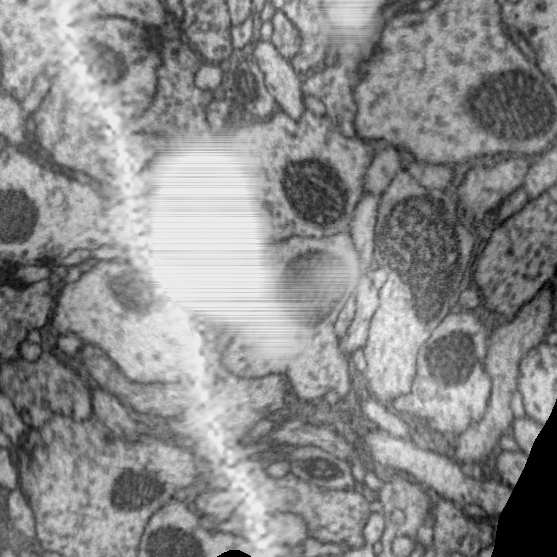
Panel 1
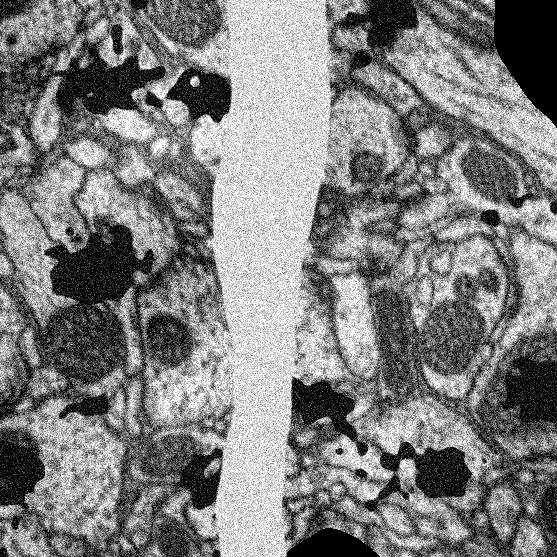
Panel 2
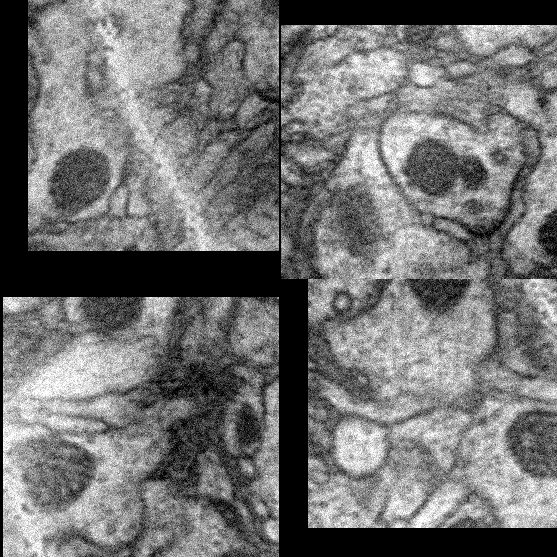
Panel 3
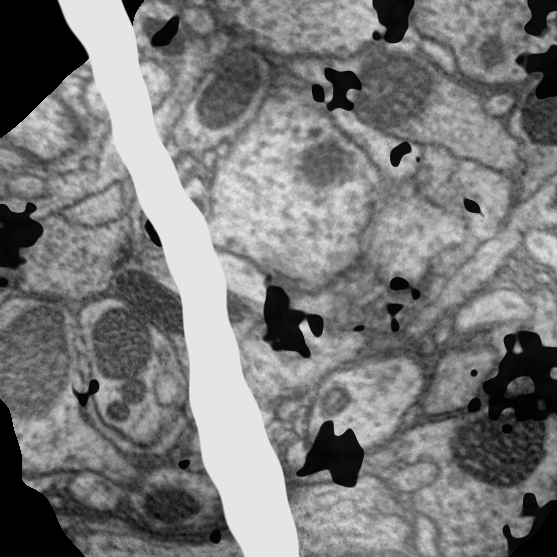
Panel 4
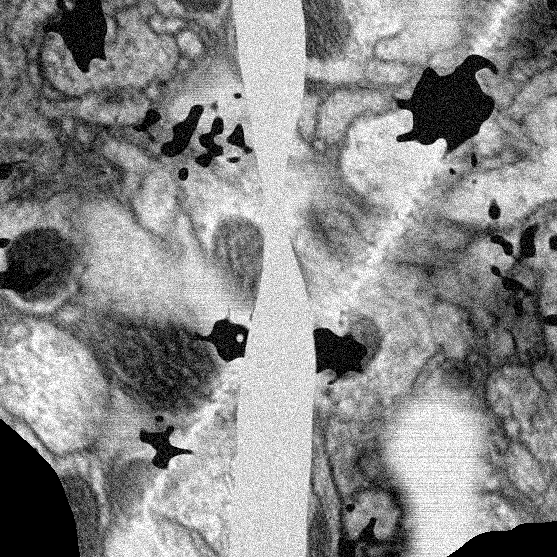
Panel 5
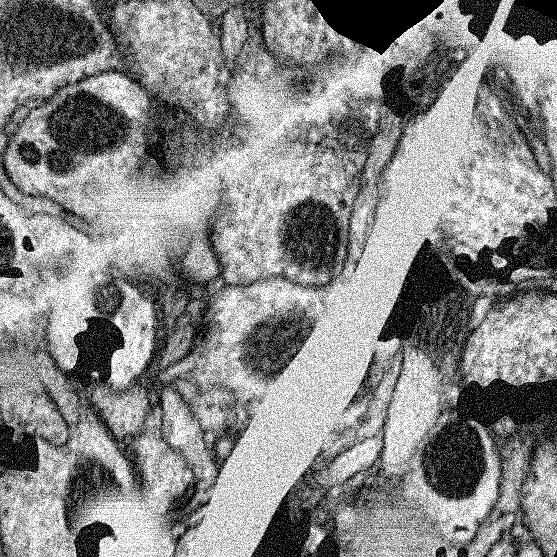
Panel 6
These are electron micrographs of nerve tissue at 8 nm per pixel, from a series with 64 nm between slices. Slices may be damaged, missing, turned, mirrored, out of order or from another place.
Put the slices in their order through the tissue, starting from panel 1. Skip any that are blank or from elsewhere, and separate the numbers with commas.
1, 3, 5, 6, 2, 4

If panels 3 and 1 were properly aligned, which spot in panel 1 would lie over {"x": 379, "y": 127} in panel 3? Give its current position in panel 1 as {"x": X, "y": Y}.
{"x": 152, "y": 24}

